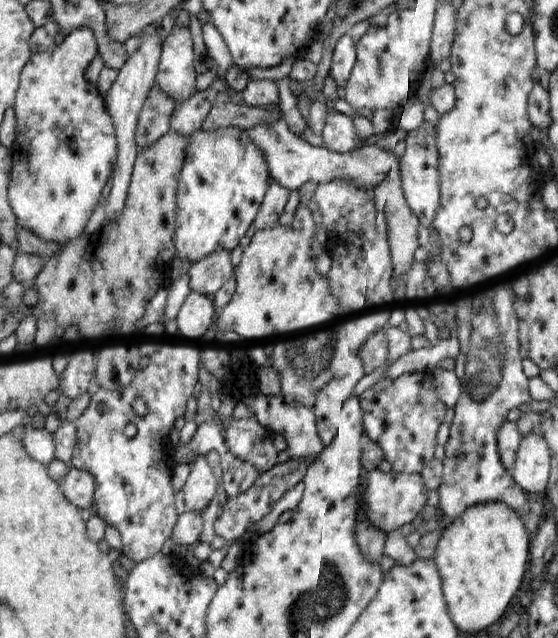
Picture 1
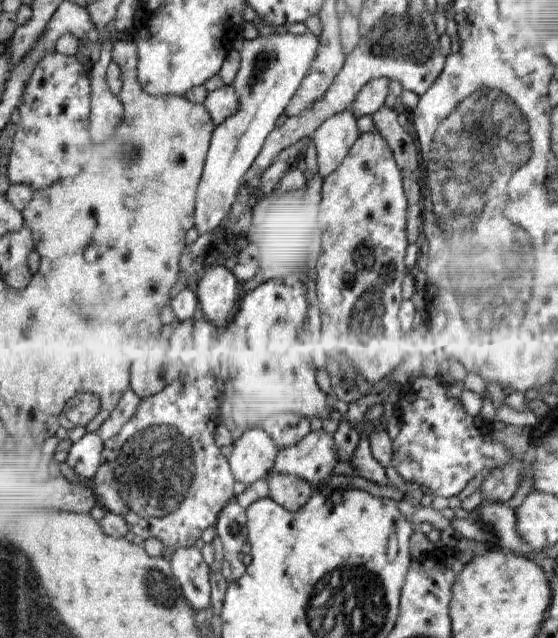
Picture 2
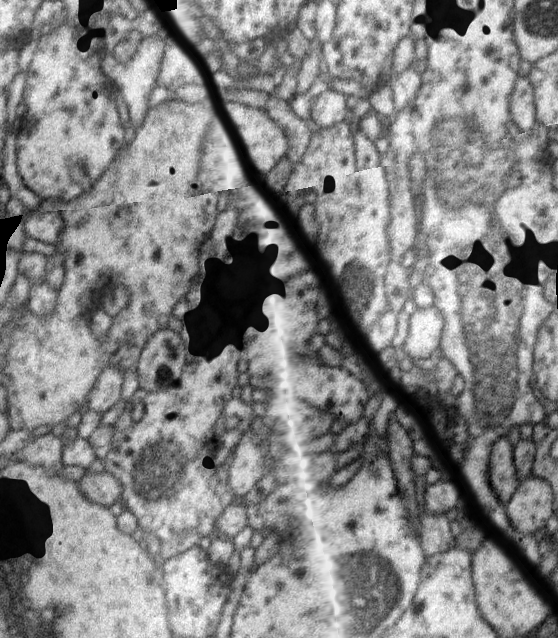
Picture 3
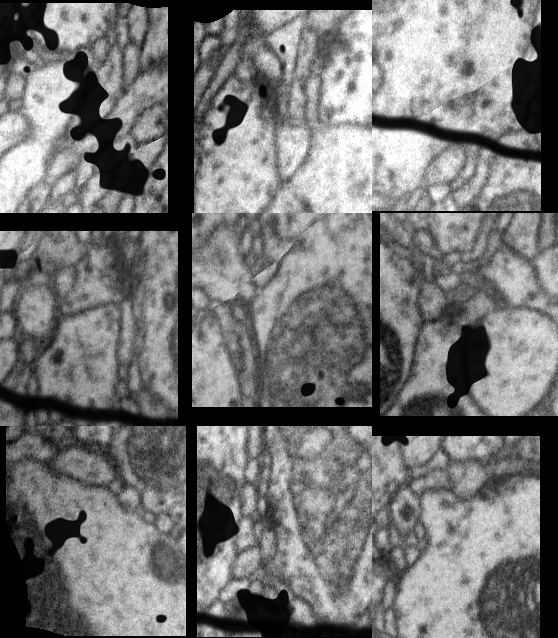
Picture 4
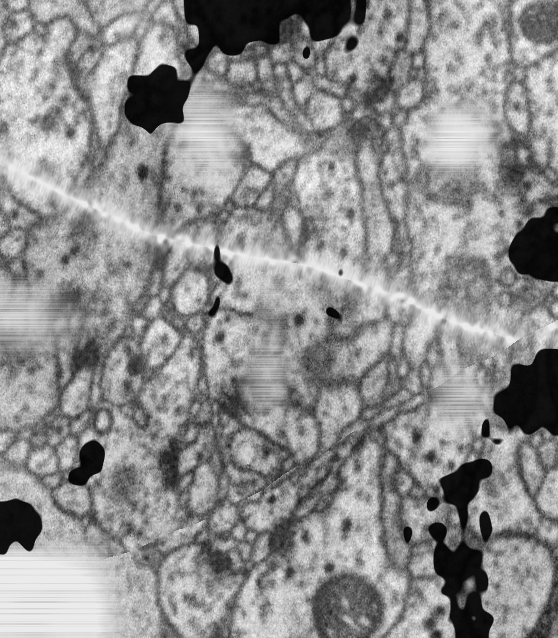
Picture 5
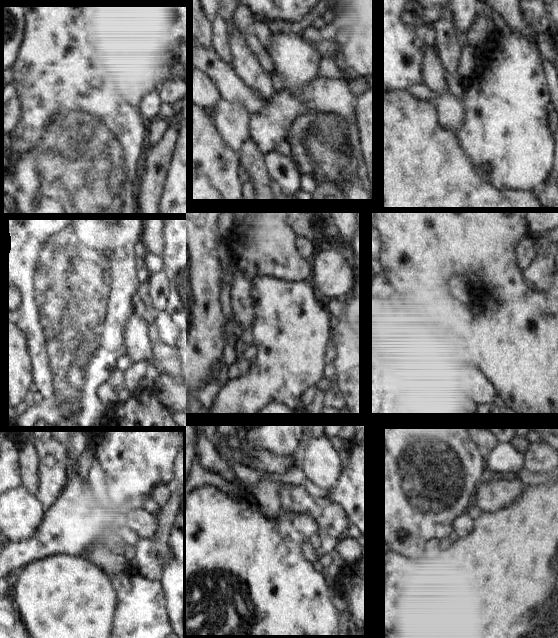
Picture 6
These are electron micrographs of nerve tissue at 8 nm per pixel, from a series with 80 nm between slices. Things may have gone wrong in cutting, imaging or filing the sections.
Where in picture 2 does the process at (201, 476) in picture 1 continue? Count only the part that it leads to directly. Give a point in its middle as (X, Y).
(252, 456)

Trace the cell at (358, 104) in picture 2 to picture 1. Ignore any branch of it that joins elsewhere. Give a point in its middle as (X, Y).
(340, 136)

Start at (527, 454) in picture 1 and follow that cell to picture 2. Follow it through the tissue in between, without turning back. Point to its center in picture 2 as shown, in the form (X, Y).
(541, 519)

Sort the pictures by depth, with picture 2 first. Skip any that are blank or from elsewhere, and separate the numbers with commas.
2, 4, 6, 3, 5, 1

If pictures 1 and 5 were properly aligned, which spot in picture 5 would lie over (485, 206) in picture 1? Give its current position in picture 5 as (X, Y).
(456, 206)

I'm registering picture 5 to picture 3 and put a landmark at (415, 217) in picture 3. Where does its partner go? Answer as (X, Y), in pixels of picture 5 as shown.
(396, 220)

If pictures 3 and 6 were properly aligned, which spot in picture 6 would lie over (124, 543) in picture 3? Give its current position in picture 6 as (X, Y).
(467, 546)

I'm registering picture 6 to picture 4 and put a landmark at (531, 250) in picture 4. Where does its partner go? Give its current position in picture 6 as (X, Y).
(47, 499)

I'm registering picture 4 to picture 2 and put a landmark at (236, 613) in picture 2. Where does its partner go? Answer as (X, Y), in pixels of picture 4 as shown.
(412, 601)

